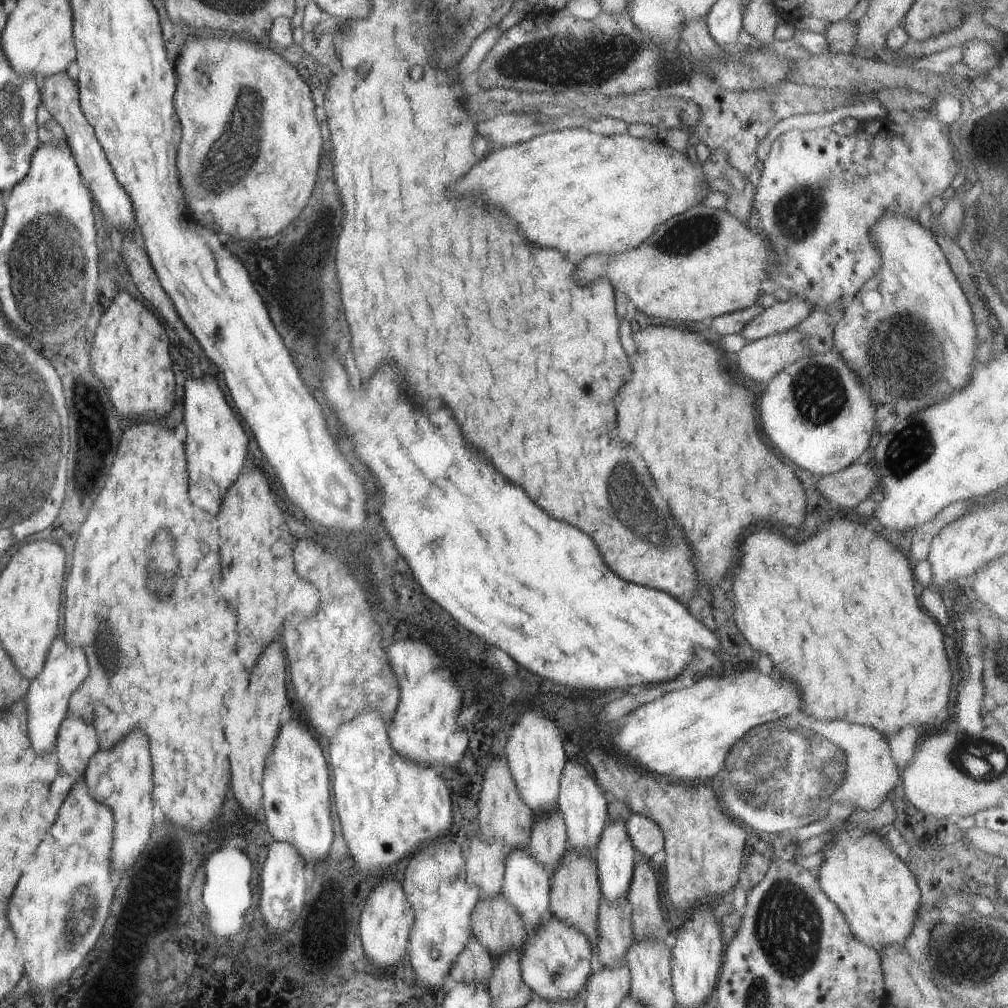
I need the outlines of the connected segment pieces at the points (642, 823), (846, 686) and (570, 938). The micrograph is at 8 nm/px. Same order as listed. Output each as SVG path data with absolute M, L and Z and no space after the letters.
M632 815L625 822L626 833L632 847L646 858L663 850L663 835L660 828L648 818Z
M842 518L832 520L816 536L812 536L810 540L800 542L800 544L792 544L790 540L782 538L778 532L760 530L760 532L750 534L742 546L742 550L744 550L742 564L736 572L736 580L733 580L731 592L736 626L740 628L740 632L744 634L744 638L748 640L748 644L754 650L768 654L774 668L784 678L794 682L794 686L802 694L802 712L806 716L814 716L818 720L854 720L856 724L864 724L864 726L878 730L882 736L890 736L892 732L898 732L906 726L940 726L944 720L949 718L949 694L953 682L956 681L956 676L952 676L946 657L941 628L936 626L936 620L928 612L922 612L918 606L918 600L914 594L915 582L912 582L914 580L913 571L898 544L892 543L892 546L898 548L898 552L890 544L883 536L874 534L869 526L866 528L862 524L842 520Z
M549 915L536 931L530 933L520 958L523 982L531 989L531 993L536 994L536 997L550 1003L583 996L586 982L592 975L590 942L581 934L581 931L568 927L552 915Z

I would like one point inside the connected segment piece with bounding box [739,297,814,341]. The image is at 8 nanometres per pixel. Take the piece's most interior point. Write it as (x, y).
(786, 314)

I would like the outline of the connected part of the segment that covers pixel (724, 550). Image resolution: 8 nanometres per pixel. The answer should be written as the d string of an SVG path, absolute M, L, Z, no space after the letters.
M650 326L646 330L640 330L638 334L634 334L634 344L636 344L636 354L632 356L632 378L622 386L620 396L618 396L618 440L622 444L634 446L634 450L644 456L644 462L650 468L650 474L654 478L654 484L658 488L658 492L662 494L662 498L668 500L672 518L682 526L686 540L690 542L690 546L694 548L694 566L698 576L708 584L708 586L716 586L728 572L728 568L732 566L732 556L734 556L734 548L738 546L738 538L742 532L746 532L752 522L756 520L754 516L760 516L760 524L768 524L770 526L792 526L792 528L800 528L804 522L804 490L802 484L798 482L798 478L792 474L792 470L780 462L760 440L758 430L756 430L756 420L754 420L754 394L750 390L746 390L744 386L740 386L736 382L736 376L728 372L728 368L720 362L720 348L714 348L712 342L708 342L704 336L698 334L690 334L690 332L682 332L678 328L668 328L668 326Z

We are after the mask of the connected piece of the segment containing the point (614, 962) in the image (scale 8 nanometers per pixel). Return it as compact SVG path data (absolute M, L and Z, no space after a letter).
M626 897L616 903L606 903L602 900L599 909L598 927L597 942L594 946L598 951L598 958L603 968L616 969L621 966L621 963L626 962L626 954L635 942L631 924L631 907L628 905Z

